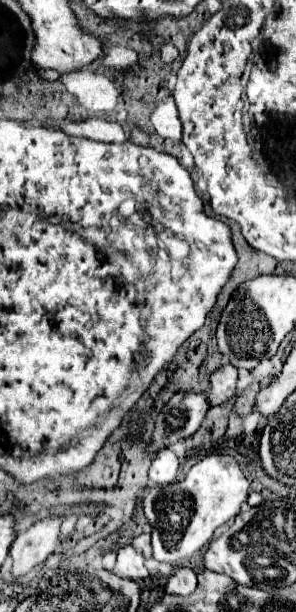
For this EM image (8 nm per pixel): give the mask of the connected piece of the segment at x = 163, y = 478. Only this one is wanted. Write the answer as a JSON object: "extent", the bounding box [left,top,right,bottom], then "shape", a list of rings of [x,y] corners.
{"extent":[148,448,178,486],"shape":[[[166,448],[160,450],[152,460],[148,478],[150,482],[154,482],[154,486],[168,486],[176,480],[176,470],[178,470],[178,456]]]}

